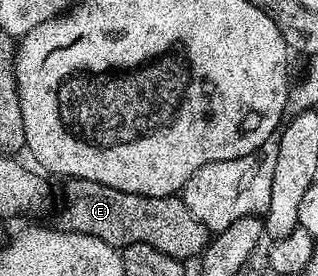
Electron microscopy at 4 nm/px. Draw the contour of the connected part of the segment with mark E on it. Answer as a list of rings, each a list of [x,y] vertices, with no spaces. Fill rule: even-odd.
[[[71,178],[64,183],[65,203],[61,206],[60,225],[78,234],[95,236],[107,244],[124,248],[131,244],[151,244],[159,252],[182,260],[196,259],[211,241],[211,231],[195,220],[181,196],[143,196],[123,192],[95,180]]]

